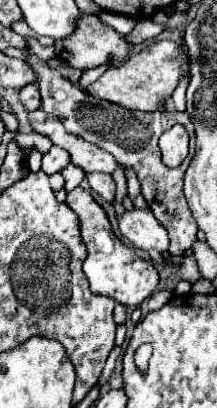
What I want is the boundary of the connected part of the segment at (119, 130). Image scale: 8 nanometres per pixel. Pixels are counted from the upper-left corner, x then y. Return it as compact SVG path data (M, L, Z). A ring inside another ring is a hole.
M29 54L27 60L33 66L33 70L37 72L37 84L41 88L41 100L43 100L41 108L45 112L57 116L67 132L81 136L83 140L87 140L91 144L97 144L99 148L113 154L121 166L129 166L135 170L139 182L141 182L141 194L149 202L155 218L169 232L169 240L171 240L169 254L177 256L177 254L183 254L187 248L191 248L195 238L197 238L199 228L197 228L195 218L191 216L191 210L189 210L187 200L183 196L183 176L185 176L185 170L187 170L187 166L195 154L196 144L194 125L189 114L187 112L175 112L175 110L157 110L157 112L127 110L123 106L99 100L99 98L91 96L89 92L81 90L79 86L71 84L57 70L49 68L43 60L39 60L35 54ZM177 122L181 122L187 128L190 138L189 156L185 158L185 162L181 166L167 168L161 162L161 150L157 146L157 140L165 130L169 130Z

